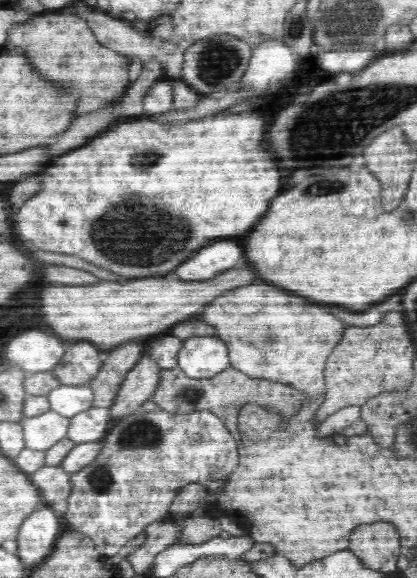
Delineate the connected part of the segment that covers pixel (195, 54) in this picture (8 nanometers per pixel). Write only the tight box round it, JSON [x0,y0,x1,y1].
[182,33,252,96]

